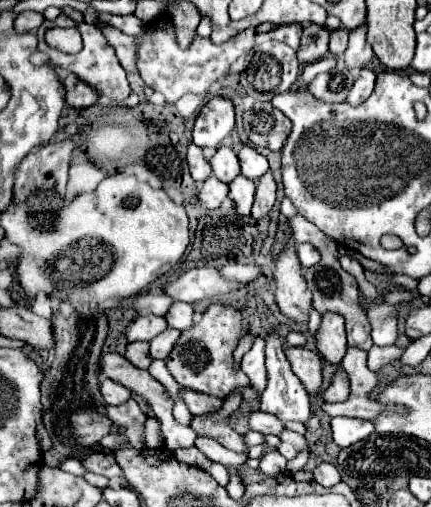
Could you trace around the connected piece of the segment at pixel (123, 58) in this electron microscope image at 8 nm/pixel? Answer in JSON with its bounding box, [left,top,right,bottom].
[103,26,137,72]

